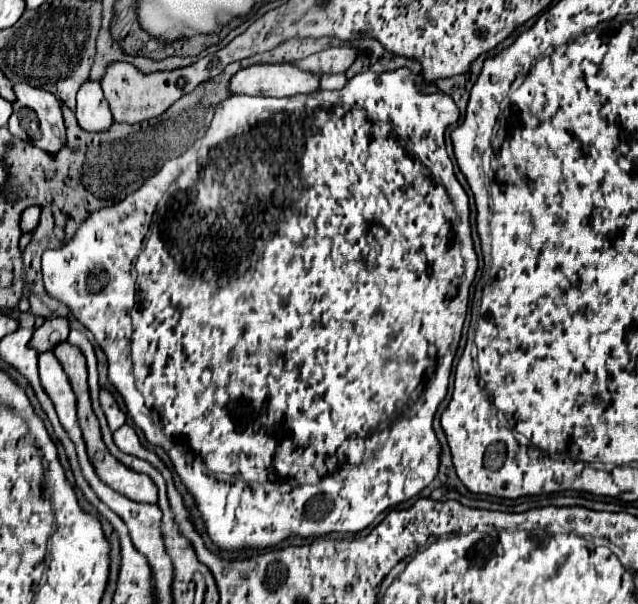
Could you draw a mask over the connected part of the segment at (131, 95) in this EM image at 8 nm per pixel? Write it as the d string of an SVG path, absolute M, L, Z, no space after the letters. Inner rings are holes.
M205 56L185 68L159 70L159 72L149 72L149 74L143 74L131 62L111 62L105 68L105 74L101 78L101 88L103 88L105 100L109 102L113 120L135 124L135 122L143 122L147 118L155 118L163 114L175 100L191 92L195 88L195 84L191 84L191 76L195 76L195 72L211 72L211 60L207 60ZM179 80L187 80L187 84L179 84Z

